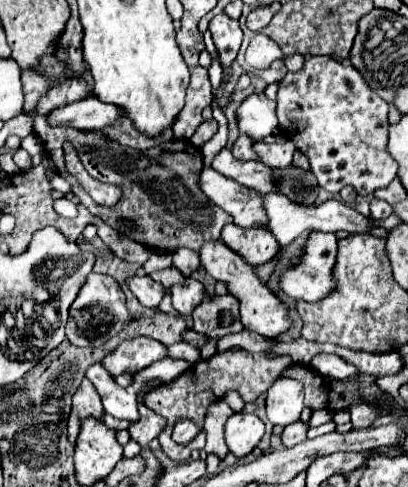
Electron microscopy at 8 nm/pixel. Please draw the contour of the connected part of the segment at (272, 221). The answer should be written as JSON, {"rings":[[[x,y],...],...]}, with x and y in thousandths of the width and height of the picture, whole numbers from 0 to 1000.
{"rings":[[[664,394],[664,398],[645,398],[645,427],[654,431],[654,472],[674,485],[684,505],[713,501],[723,489],[733,489],[752,472],[782,472],[782,476],[831,476],[831,472],[900,476],[904,472],[900,448],[831,411],[797,411],[787,419],[743,423],[743,419],[703,411],[699,398]]]}

